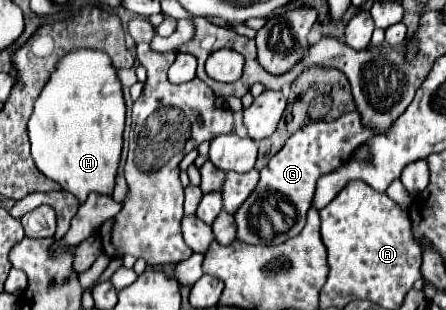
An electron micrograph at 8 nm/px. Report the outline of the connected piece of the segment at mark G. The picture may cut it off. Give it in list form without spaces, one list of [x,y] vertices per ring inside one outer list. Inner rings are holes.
[[[357,111],[345,113],[339,119],[327,123],[327,121],[315,121],[299,129],[289,137],[289,141],[283,145],[283,149],[261,169],[261,179],[245,201],[245,205],[237,211],[235,223],[237,223],[237,239],[245,243],[265,243],[265,245],[277,245],[279,241],[285,241],[287,237],[295,237],[305,227],[305,215],[311,207],[315,181],[325,173],[337,169],[341,163],[349,161],[353,151],[363,145],[367,139],[375,137],[377,129],[363,125],[361,115]],[[259,211],[267,213],[273,225],[273,239],[265,239],[259,235]]]

